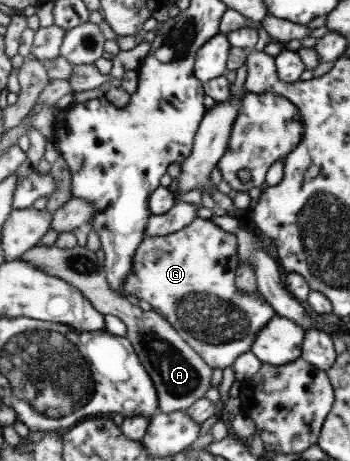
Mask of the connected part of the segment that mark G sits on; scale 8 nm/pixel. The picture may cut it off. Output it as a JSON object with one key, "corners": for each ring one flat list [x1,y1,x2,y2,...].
{"corners":[[195,218,175,232,166,234,164,236,154,236,153,238,143,238,143,240,138,244,136,251,134,252,134,257,132,257,132,264,130,265,130,271,124,275,124,283,122,283,122,294,128,296,134,296,139,300,146,301,151,307,151,311,158,314,162,319,166,320,168,324,178,334,182,337,182,340,185,340,186,343,190,345,190,348,193,348,194,351,200,355,202,361,208,365,211,369,213,368,226,368,230,366,234,359,244,352,248,352,252,346,254,337,258,334,258,330,262,329,266,322,274,316,273,309,263,300,262,294,258,290,254,292,238,292,236,284,234,284,235,270,239,264,238,258,236,257,236,238,234,234,229,234,221,230,219,226,214,224,212,220,204,218]]}

